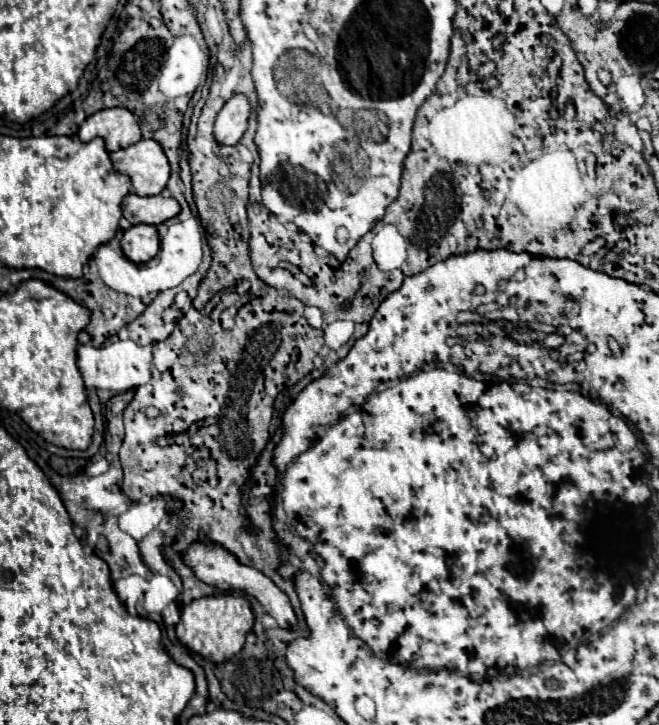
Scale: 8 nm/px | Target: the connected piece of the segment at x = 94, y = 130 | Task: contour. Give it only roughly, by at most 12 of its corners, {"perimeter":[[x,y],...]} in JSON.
{"perimeter":[[128,109],[90,115],[78,137],[106,141],[108,151],[138,143],[142,133]]}

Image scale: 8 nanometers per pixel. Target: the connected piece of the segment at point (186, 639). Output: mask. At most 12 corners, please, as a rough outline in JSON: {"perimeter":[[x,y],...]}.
{"perimeter":[[208,595],[182,607],[176,635],[224,663],[254,613],[246,597]]}

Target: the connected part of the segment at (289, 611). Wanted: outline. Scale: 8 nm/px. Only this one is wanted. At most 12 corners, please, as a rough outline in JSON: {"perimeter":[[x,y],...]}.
{"perimeter":[[194,543],[184,557],[204,583],[254,595],[290,629],[290,599],[222,547]]}

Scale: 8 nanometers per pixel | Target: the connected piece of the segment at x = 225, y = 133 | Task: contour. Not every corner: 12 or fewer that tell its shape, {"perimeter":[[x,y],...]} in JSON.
{"perimeter":[[234,93],[214,125],[218,143],[234,145],[248,129],[250,101]]}

